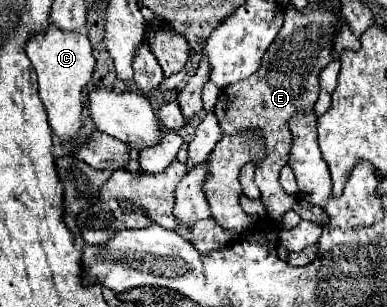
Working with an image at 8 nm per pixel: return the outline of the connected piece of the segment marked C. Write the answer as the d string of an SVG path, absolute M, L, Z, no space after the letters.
M49 26L45 34L33 36L25 52L35 68L37 82L39 82L39 98L47 110L49 124L55 132L55 136L61 142L73 144L77 138L81 138L83 128L83 110L85 110L85 98L89 92L89 84L95 72L95 58L93 48L89 44L89 38L85 34L63 34L57 32L57 28Z

